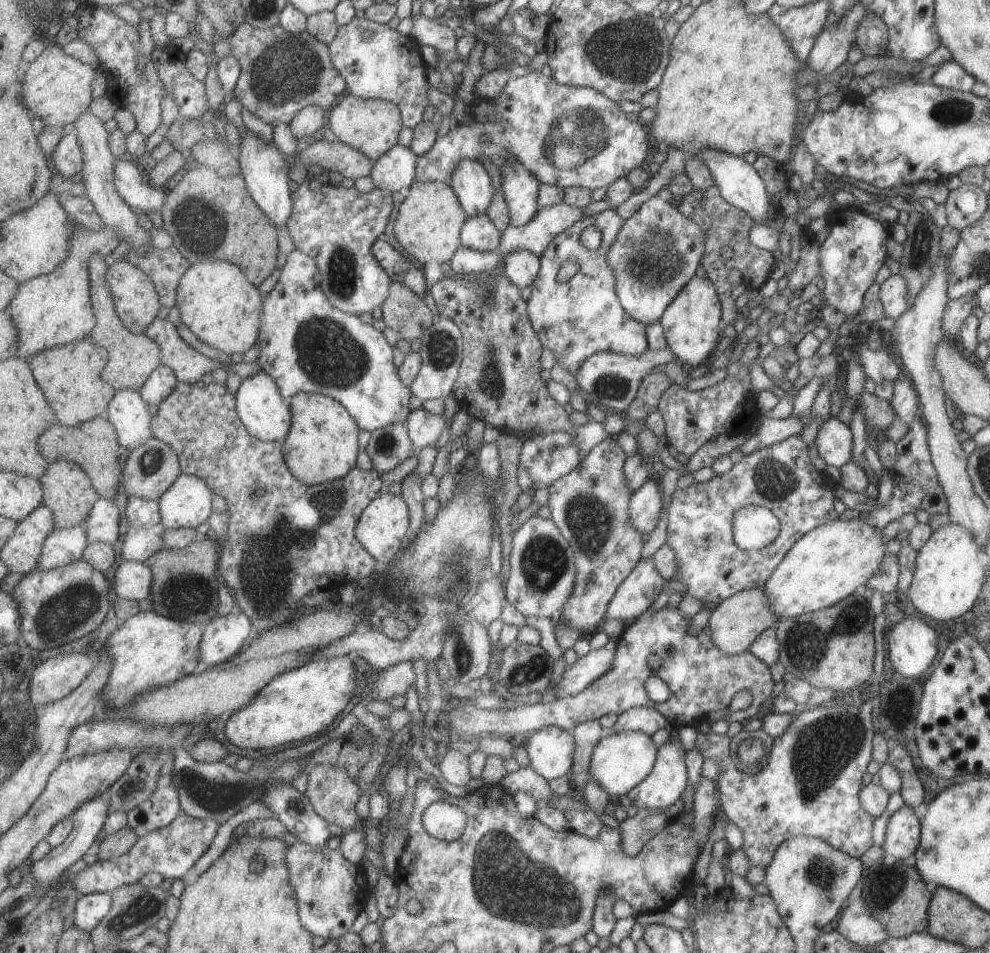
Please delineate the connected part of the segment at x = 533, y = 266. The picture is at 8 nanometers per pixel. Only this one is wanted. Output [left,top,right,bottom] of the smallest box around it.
[503,250,543,287]

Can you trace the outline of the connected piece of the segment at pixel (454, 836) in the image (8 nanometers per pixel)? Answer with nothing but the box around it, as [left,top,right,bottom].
[425,801,469,841]

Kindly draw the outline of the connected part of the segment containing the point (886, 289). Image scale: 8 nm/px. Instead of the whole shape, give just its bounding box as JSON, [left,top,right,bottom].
[879,274,909,322]

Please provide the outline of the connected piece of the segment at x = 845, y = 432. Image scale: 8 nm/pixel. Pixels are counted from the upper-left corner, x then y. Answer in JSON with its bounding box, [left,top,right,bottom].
[815,417,852,467]

